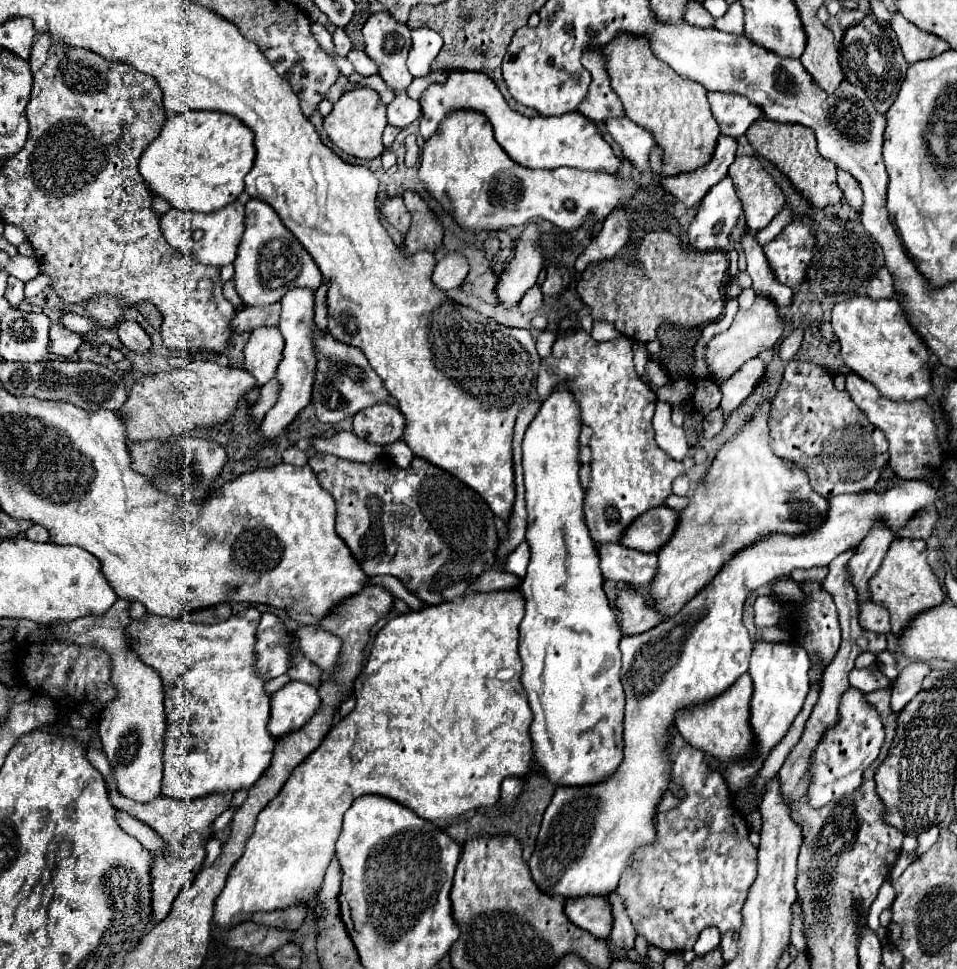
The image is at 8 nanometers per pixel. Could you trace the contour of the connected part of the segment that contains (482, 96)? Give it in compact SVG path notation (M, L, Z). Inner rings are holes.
M451 71L445 83L429 85L421 99L423 119L421 119L421 135L429 139L441 125L443 117L459 109L473 109L483 113L493 125L495 139L503 147L503 151L521 167L527 169L559 169L559 167L575 167L575 169L603 169L603 171L619 171L621 159L613 153L611 145L603 139L595 123L579 113L567 113L559 117L525 117L513 111L503 99L497 85L483 77L483 73L467 73L467 71Z

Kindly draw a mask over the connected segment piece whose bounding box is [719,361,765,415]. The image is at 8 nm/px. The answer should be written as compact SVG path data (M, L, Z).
M749 361L743 367L739 367L737 373L733 373L729 379L719 381L719 389L723 393L721 399L721 409L731 415L735 407L741 405L743 399L749 397L749 393L755 389L755 383L765 371L763 361Z

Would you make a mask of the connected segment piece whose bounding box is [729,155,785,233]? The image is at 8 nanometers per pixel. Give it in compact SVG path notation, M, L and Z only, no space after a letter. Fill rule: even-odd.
M753 155L737 157L729 167L729 177L733 179L737 195L743 201L749 229L753 233L765 229L783 205L783 189Z

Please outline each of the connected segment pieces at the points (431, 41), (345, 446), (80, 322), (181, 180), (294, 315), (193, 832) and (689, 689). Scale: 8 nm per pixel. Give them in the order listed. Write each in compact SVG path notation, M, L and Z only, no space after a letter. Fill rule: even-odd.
M419 27L413 31L413 47L409 51L409 59L407 59L407 69L415 75L429 75L429 65L433 63L433 59L437 57L437 53L441 51L441 37L427 29L427 27Z
M339 431L331 439L315 439L313 445L319 453L331 453L341 459L365 465L377 463L379 453L383 453L383 449L377 445L367 445L367 441L355 437L353 431Z
M63 311L59 321L61 321L61 325L65 325L67 329L71 329L71 331L75 331L79 335L89 335L91 331L95 331L95 325L89 319L85 319L85 317L77 315L77 313L71 313L71 311Z
M185 111L165 119L157 139L149 143L139 161L139 173L147 181L155 195L167 199L171 207L183 211L213 213L225 205L237 201L239 193L245 189L245 175L251 171L255 161L255 135L237 117L221 111Z
M291 289L281 299L281 319L279 329L285 337L285 349L283 349L283 361L277 367L277 377L281 383L279 401L275 407L265 415L261 423L261 431L267 439L277 437L295 417L301 409L305 409L311 401L311 389L315 383L315 367L317 367L317 353L313 343L313 315L315 315L315 291L313 289Z
M113 789L113 791L109 791L109 799L117 809L127 811L129 815L133 815L139 821L153 827L169 845L167 855L165 857L155 857L155 863L153 863L153 869L151 869L151 877L153 877L153 915L155 915L155 921L163 921L163 917L167 917L167 913L171 909L171 903L175 901L177 893L201 869L201 863L205 859L203 845L209 837L209 825L217 815L221 815L223 811L229 809L233 793L225 793L225 791L211 793L207 797L199 797L199 799L193 799L189 803L157 795L149 803L137 803L137 801L131 801L129 797L123 797L119 791Z
M907 479L907 481L901 481L901 483L893 483L881 491L863 491L859 495L841 495L841 497L831 497L829 499L829 505L831 509L827 511L827 521L823 523L823 529L815 529L815 533L807 533L803 537L767 537L767 541L759 541L759 545L751 545L751 549L743 549L743 553L739 553L739 557L735 557L735 561L731 561L731 565L727 565L727 569L723 569L723 573L719 573L719 577L715 577L707 587L703 587L677 615L669 617L663 625L657 625L655 629L647 631L647 633L641 633L641 635L631 635L631 637L623 637L621 639L621 653L623 653L623 667L621 667L621 683L623 683L623 689L625 689L625 721L623 721L623 761L621 765L617 767L617 771L613 775L609 775L605 781L599 781L599 783L593 783L593 785L583 785L583 787L557 787L555 789L555 795L543 815L543 823L541 823L541 831L539 831L539 837L537 837L537 845L535 845L535 851L529 859L529 869L531 869L531 877L535 881L535 885L539 889L543 889L547 895L551 897L565 897L565 899L583 899L583 897L609 897L625 871L631 869L631 863L633 863L633 853L639 849L639 847L647 847L655 841L655 815L657 815L657 805L661 803L667 787L669 787L669 781L671 781L671 759L669 759L669 753L667 753L667 745L671 741L671 727L675 727L675 721L677 721L677 713L681 709L687 709L687 707L695 707L695 705L703 705L703 703L709 703L711 699L719 697L721 693L725 693L749 667L749 655L751 655L751 637L743 625L743 603L747 599L747 595L757 589L757 587L763 587L763 585L769 585L771 581L777 581L781 577L787 577L791 575L791 571L795 569L811 569L811 567L823 567L823 565L829 565L835 557L839 557L841 553L849 551L849 549L857 549L859 543L865 539L865 535L879 523L879 525L885 525L893 531L895 539L899 539L899 531L905 529L905 525L915 517L915 513L927 505L933 505L937 499L935 495L935 489L931 485L927 485L925 481L913 481L913 479Z

